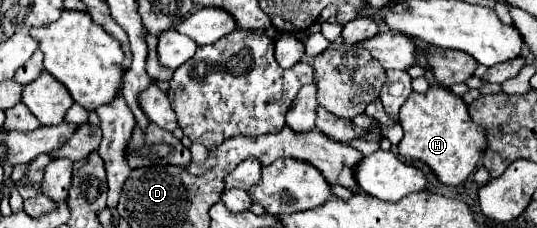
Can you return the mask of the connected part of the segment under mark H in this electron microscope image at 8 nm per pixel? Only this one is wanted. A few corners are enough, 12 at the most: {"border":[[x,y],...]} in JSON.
{"border":[[441,85],[401,105],[399,155],[455,187],[487,147]]}

